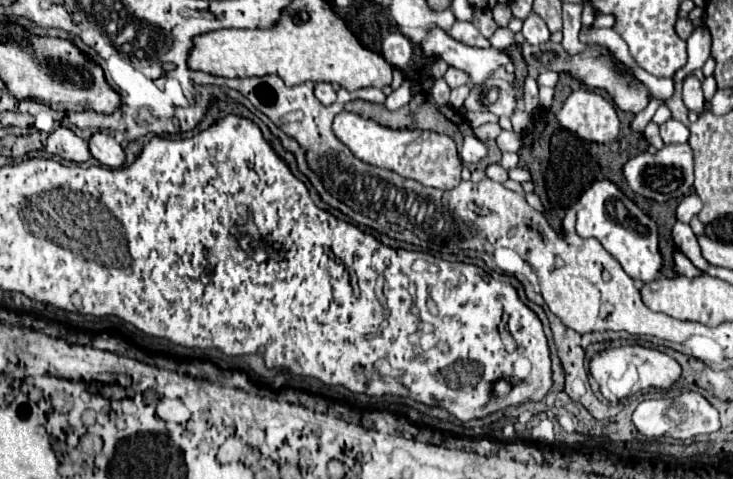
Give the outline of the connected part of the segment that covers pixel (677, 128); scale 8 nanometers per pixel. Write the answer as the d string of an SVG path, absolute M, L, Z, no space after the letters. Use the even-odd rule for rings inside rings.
M667 120L661 124L661 140L665 144L683 144L689 140L689 128L679 120Z

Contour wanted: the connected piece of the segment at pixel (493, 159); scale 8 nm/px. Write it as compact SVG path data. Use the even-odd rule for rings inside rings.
M491 140L491 144L487 144L487 148L489 148L489 152L487 152L487 156L483 158L483 164L475 164L475 166L469 166L471 170L475 170L475 168L479 168L479 170L485 170L489 164L497 164L499 160L501 160L501 150L497 148L497 144Z

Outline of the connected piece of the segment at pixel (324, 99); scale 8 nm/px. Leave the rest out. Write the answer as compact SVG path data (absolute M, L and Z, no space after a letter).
M317 82L317 84L315 84L315 96L317 96L317 100L319 100L321 104L325 104L325 106L333 104L335 98L337 98L333 86L327 84L327 82Z

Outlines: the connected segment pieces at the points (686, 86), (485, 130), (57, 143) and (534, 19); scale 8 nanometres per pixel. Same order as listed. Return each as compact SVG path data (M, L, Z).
M687 76L683 80L683 102L689 110L693 112L703 112L703 104L705 104L705 98L703 98L703 90L701 90L701 82L695 78L695 76Z
M483 124L483 126L475 128L473 132L475 132L475 136L477 136L479 140L485 142L485 140L489 140L489 138L497 138L499 132L501 132L501 128L499 128L499 124Z
M59 126L55 128L49 138L47 138L47 152L61 156L63 160L71 160L71 162L85 162L91 152L87 148L87 142L83 138L79 138L73 130L69 130L67 126Z
M531 12L529 18L523 22L521 34L529 44L543 44L550 40L551 33L539 14Z

